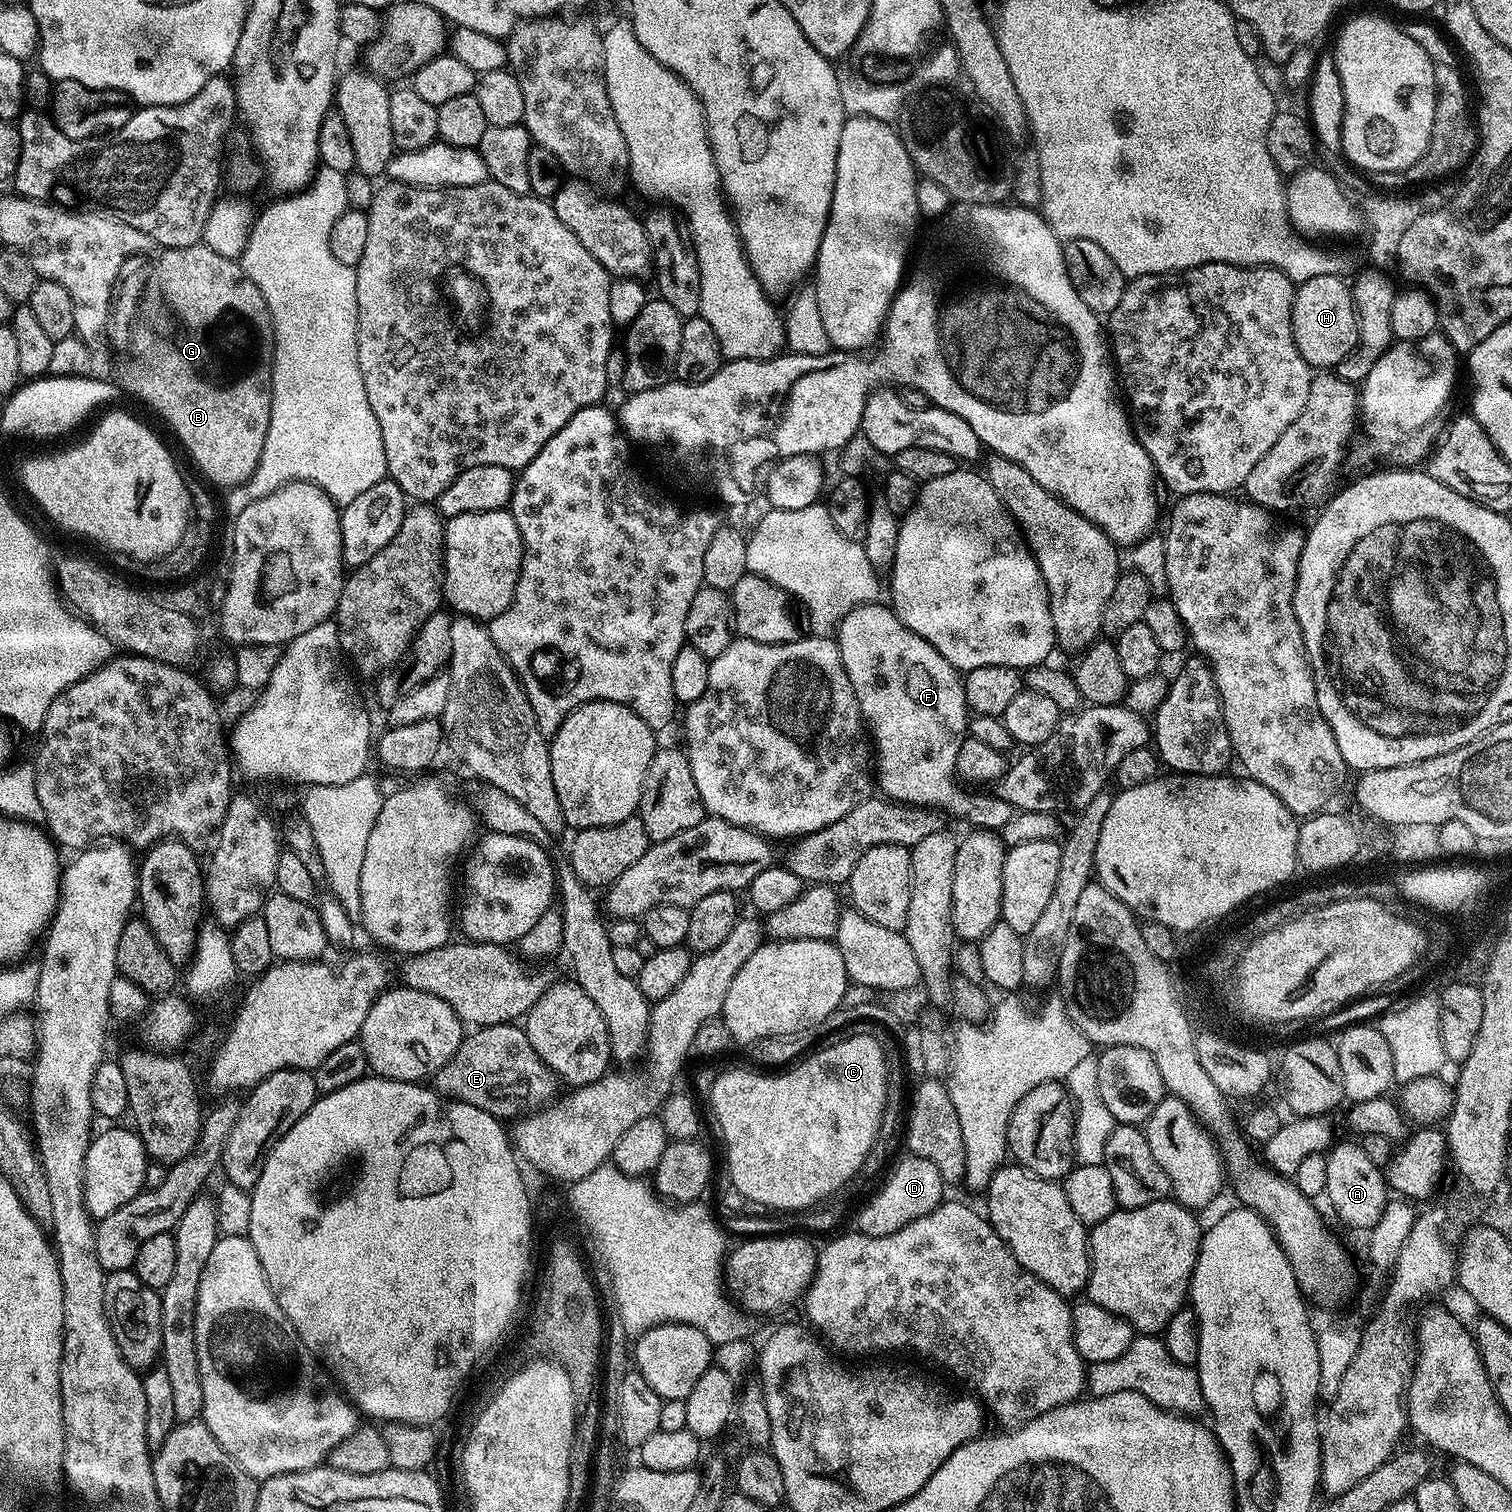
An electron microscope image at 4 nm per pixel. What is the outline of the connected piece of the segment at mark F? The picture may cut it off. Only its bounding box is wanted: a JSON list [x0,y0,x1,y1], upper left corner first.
[834,603,1014,830]

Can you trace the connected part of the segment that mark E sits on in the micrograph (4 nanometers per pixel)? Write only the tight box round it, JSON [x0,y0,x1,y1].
[434,1022,558,1118]

